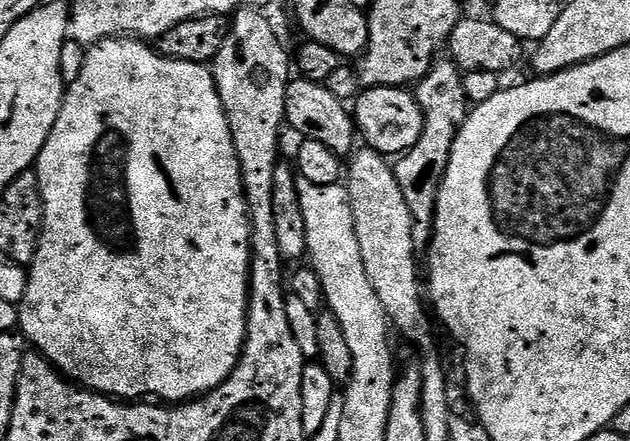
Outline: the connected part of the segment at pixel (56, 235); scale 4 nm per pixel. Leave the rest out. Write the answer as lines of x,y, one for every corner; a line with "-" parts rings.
128,35
108,37
91,46
84,54
84,66
76,81
67,86
64,94
64,106
60,109
60,118
56,120
54,131
44,145
38,162
42,199
44,200
44,233
40,236
40,250
33,259
28,274
28,286
24,300
20,302
19,328
25,338
33,346
36,345
53,361
66,377
96,393
105,394
113,399
155,399
160,403
183,403
194,401
206,393
213,393
218,386
228,381
228,377
236,370
241,357
244,356
244,341
248,338
248,294
250,292
250,274
252,271
252,219
248,213
248,196
244,194
244,179
240,170
240,159
236,154
230,123
226,119
226,111
222,107
222,99
218,95
218,87
212,78
212,70
208,65
199,65
189,61
179,61
164,57
155,48
147,49
145,42
133,39

